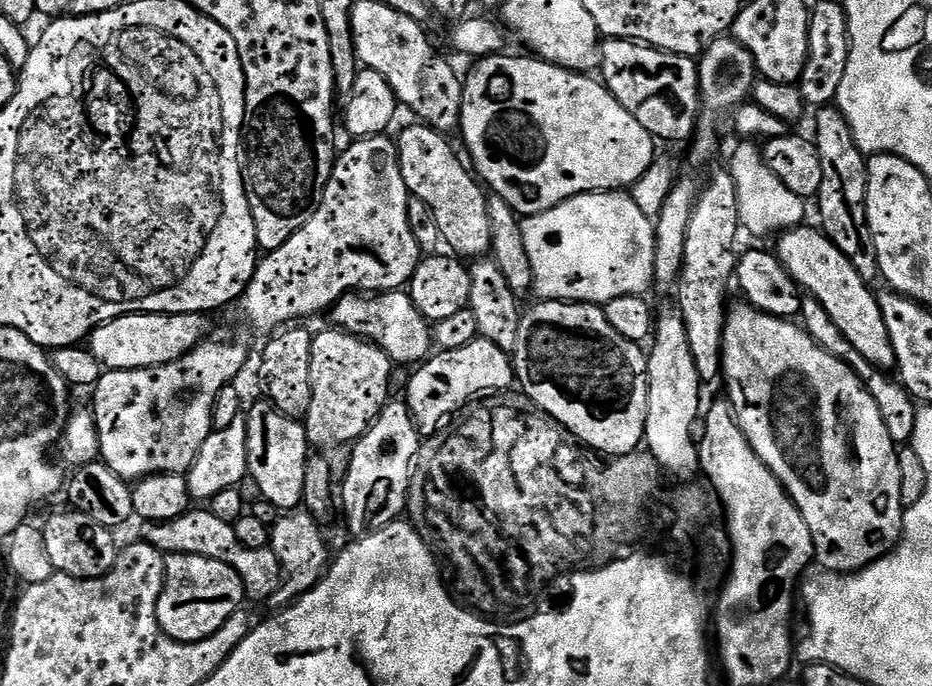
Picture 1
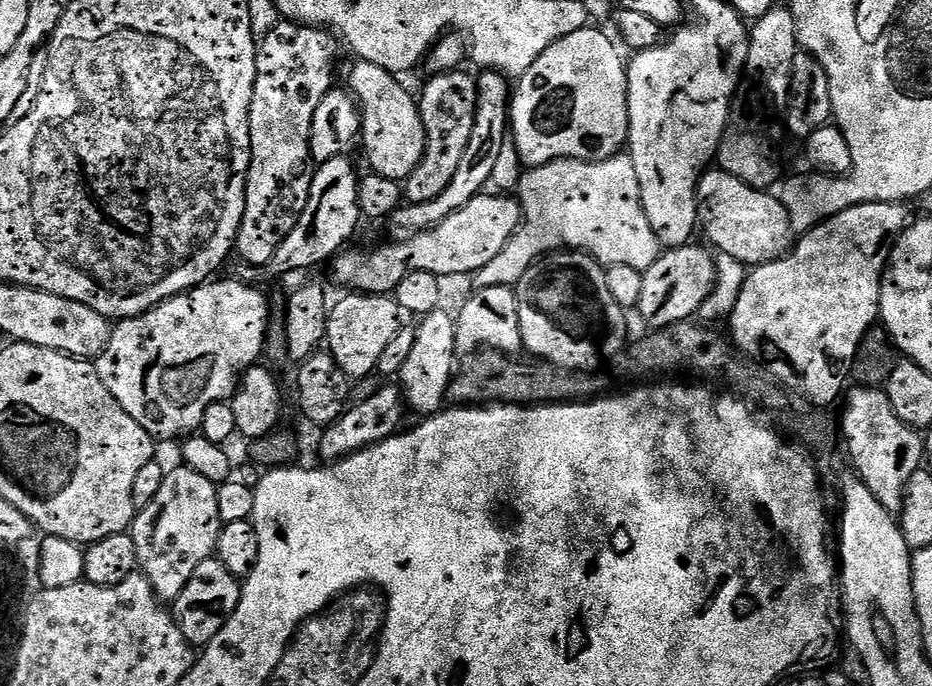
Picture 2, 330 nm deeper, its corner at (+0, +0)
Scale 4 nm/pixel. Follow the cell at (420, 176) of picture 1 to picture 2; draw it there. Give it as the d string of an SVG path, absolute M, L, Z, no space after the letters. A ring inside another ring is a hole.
M356 60L348 72L347 91L358 101L362 113L362 144L368 155L368 164L377 176L385 176L391 180L407 181L408 175L422 162L426 146L426 130L422 126L422 114L417 97L412 96L399 84L397 77L391 72L382 70L382 66L374 66L365 60Z

